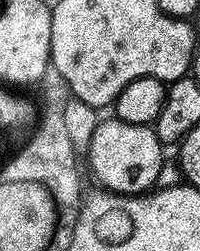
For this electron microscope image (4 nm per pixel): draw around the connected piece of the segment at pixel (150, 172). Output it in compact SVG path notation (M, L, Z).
M117 118L104 119L93 134L89 167L95 171L106 191L117 196L141 196L156 187L158 175L165 163L165 145L151 126L133 126Z

